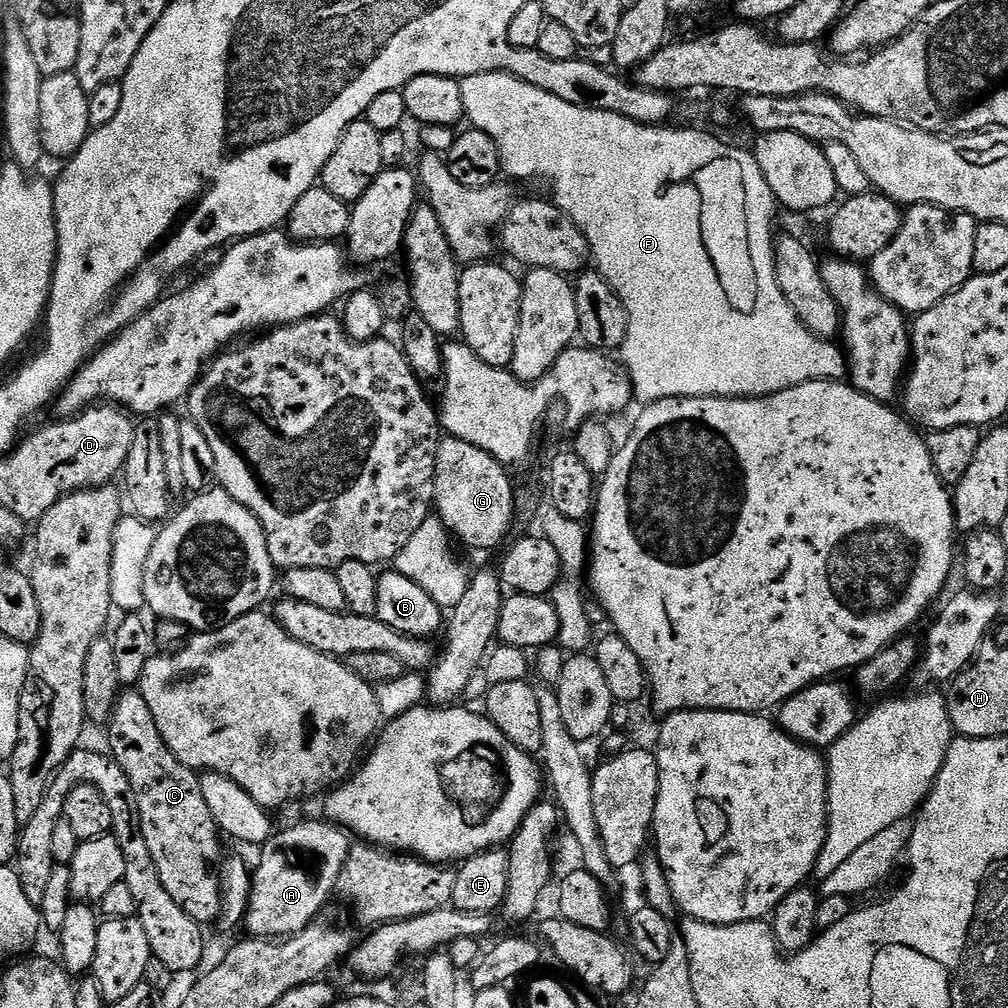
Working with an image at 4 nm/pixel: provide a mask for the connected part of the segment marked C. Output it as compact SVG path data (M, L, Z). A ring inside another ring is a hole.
M124 690L112 720L106 725L109 734L109 750L111 755L122 766L126 778L130 778L130 786L134 786L134 798L138 798L138 814L142 822L142 838L146 838L146 846L150 846L150 858L154 858L154 866L158 870L158 878L162 878L162 886L166 886L170 898L194 918L202 926L209 926L221 919L224 911L224 881L222 869L226 864L224 848L220 845L222 832L217 827L210 807L202 794L200 776L193 769L186 767L166 746L162 734L158 730L158 722L154 722L154 714L150 714L150 706L146 706L146 698L138 690Z

